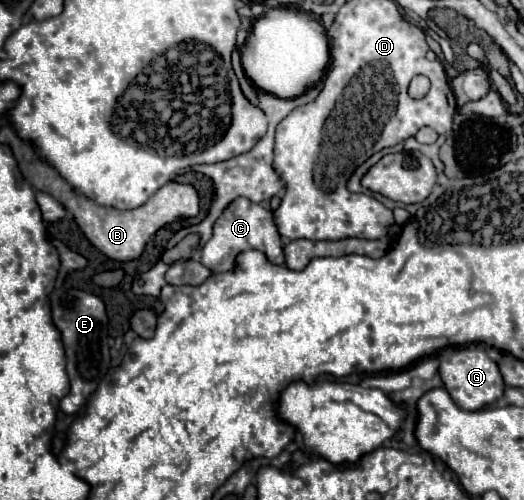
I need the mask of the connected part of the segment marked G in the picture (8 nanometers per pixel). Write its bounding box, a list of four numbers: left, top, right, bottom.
[440,344,504,410]

